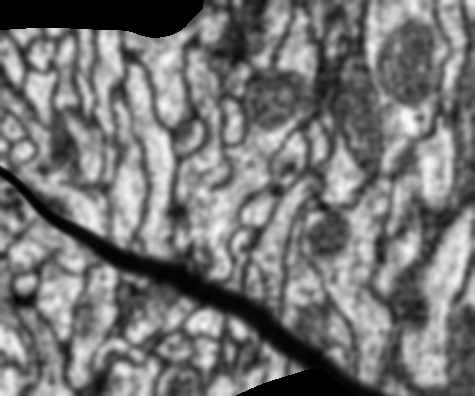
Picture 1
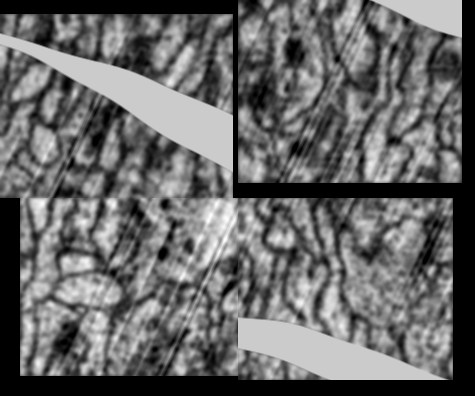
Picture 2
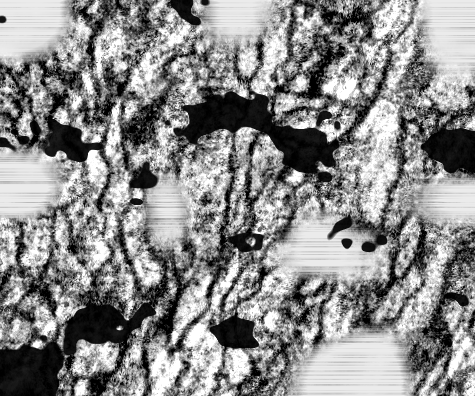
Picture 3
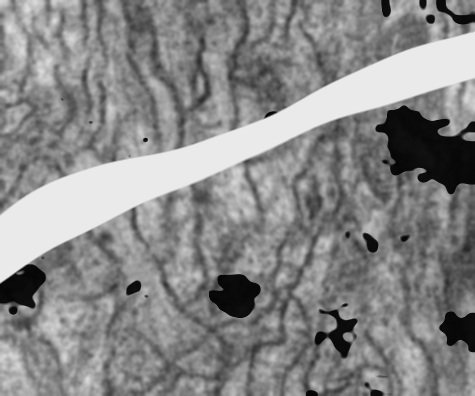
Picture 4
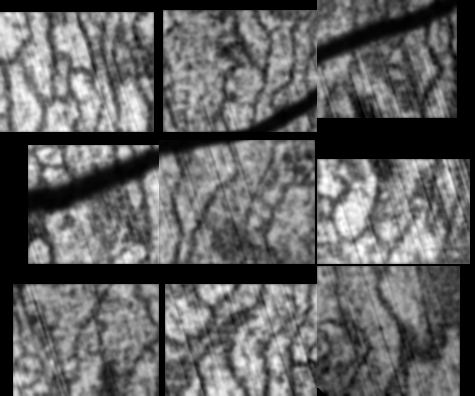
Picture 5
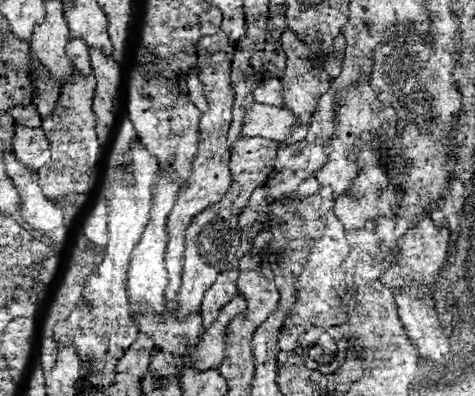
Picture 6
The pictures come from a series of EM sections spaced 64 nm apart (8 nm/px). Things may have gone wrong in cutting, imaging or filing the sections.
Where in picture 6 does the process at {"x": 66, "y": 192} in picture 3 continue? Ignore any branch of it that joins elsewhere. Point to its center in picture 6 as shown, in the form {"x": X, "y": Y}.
{"x": 72, "y": 130}

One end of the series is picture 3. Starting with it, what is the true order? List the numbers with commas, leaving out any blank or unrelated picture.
3, 2, 6, 5, 4, 1

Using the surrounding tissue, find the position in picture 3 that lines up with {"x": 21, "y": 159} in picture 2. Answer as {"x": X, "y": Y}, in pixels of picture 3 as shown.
{"x": 270, "y": 321}

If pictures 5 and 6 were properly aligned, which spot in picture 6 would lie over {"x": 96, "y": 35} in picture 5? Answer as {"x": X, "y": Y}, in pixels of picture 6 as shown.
{"x": 116, "y": 11}

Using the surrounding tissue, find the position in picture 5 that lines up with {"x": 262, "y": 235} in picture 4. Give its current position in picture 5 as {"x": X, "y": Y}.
{"x": 234, "y": 181}

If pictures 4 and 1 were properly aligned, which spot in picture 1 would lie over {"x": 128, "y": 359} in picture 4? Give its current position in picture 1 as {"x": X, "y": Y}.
{"x": 132, "y": 328}

